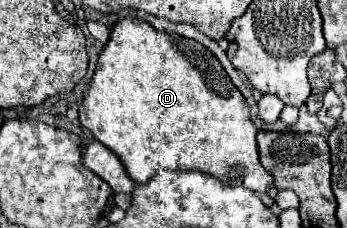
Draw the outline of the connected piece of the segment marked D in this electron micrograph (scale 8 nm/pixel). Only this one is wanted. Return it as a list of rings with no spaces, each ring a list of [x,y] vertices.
[[[123,18],[119,20],[113,30],[111,30],[111,38],[109,42],[105,44],[103,52],[99,54],[99,62],[97,62],[97,68],[95,68],[95,76],[93,76],[93,82],[81,102],[81,108],[79,108],[79,122],[83,128],[87,128],[95,140],[99,140],[103,146],[111,148],[111,152],[123,162],[125,166],[125,172],[129,174],[129,178],[135,182],[135,184],[141,184],[145,180],[149,180],[157,170],[199,170],[199,172],[205,172],[205,174],[211,174],[215,178],[221,178],[223,184],[231,184],[231,186],[245,186],[253,192],[269,192],[273,188],[273,176],[261,166],[259,162],[259,152],[257,152],[257,142],[255,142],[255,134],[257,134],[257,128],[255,124],[251,122],[249,118],[249,106],[243,98],[243,94],[233,86],[233,82],[229,80],[229,76],[225,74],[223,66],[219,64],[219,60],[213,56],[211,50],[207,50],[205,46],[201,46],[199,42],[193,42],[189,38],[181,38],[181,36],[173,36],[173,34],[161,34],[157,32],[151,24],[147,22],[141,22],[141,20],[135,20],[135,18]]]

